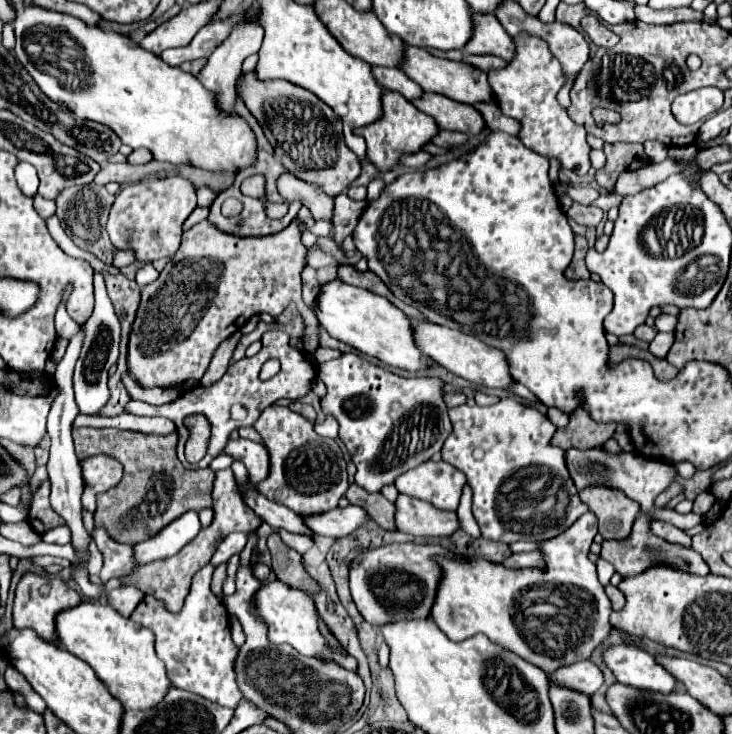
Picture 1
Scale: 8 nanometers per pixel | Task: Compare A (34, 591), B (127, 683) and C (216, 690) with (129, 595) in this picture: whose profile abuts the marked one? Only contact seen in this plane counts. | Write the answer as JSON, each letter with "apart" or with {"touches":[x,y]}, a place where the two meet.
{"A":"apart","B":{"touches":[116,609]},"C":{"touches":[136,606]}}

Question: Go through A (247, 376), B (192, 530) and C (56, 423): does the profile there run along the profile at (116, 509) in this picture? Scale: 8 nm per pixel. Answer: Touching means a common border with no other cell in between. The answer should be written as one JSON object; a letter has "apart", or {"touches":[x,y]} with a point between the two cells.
{"A":{"touches":[181,461]},"B":{"touches":[165,525]},"C":{"touches":[73,446]}}

